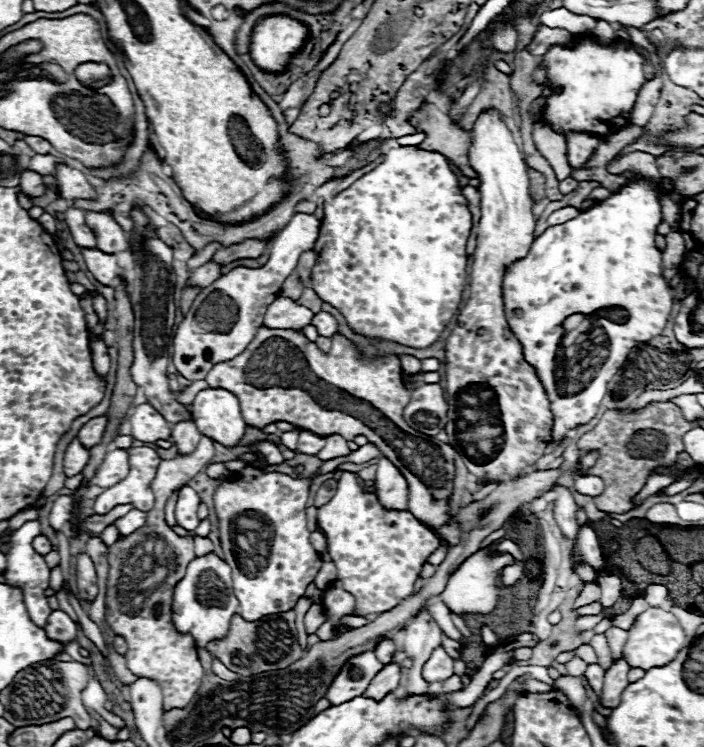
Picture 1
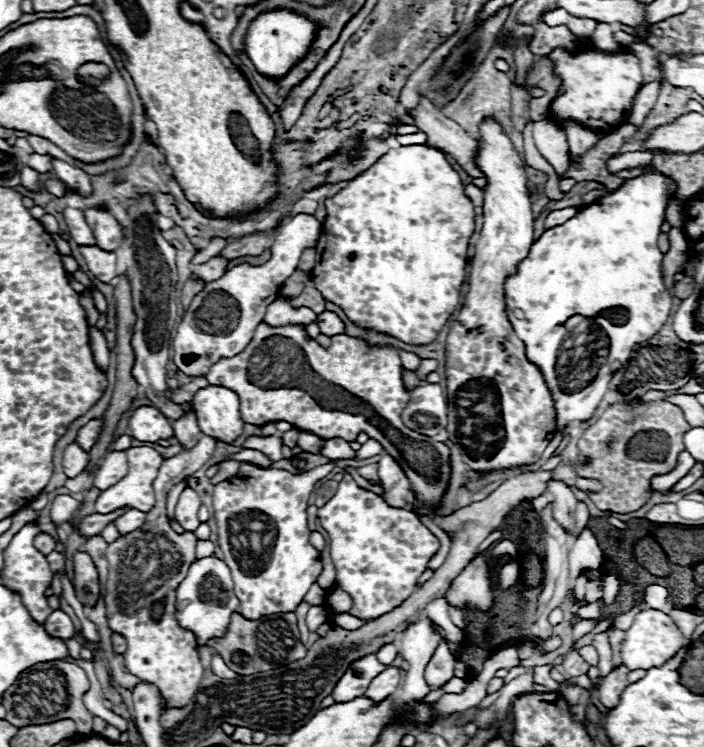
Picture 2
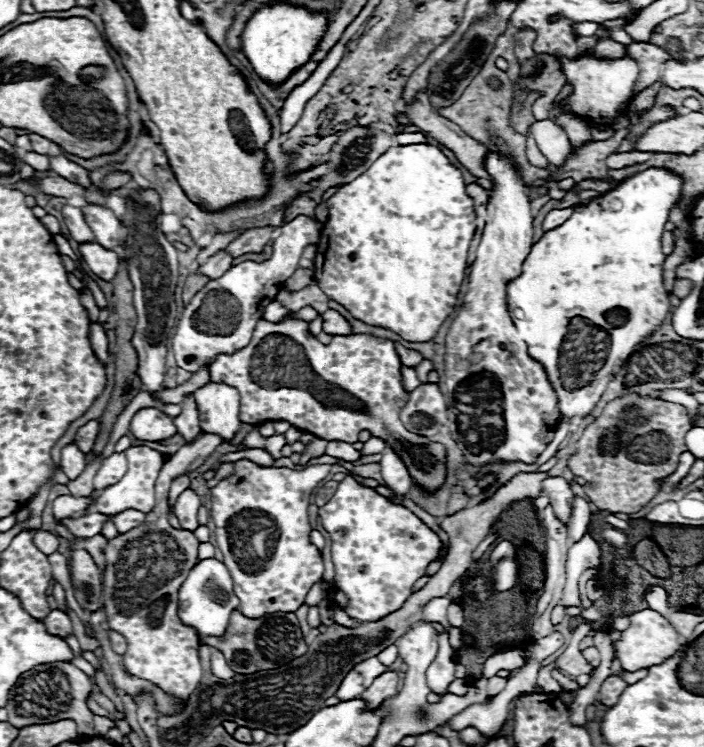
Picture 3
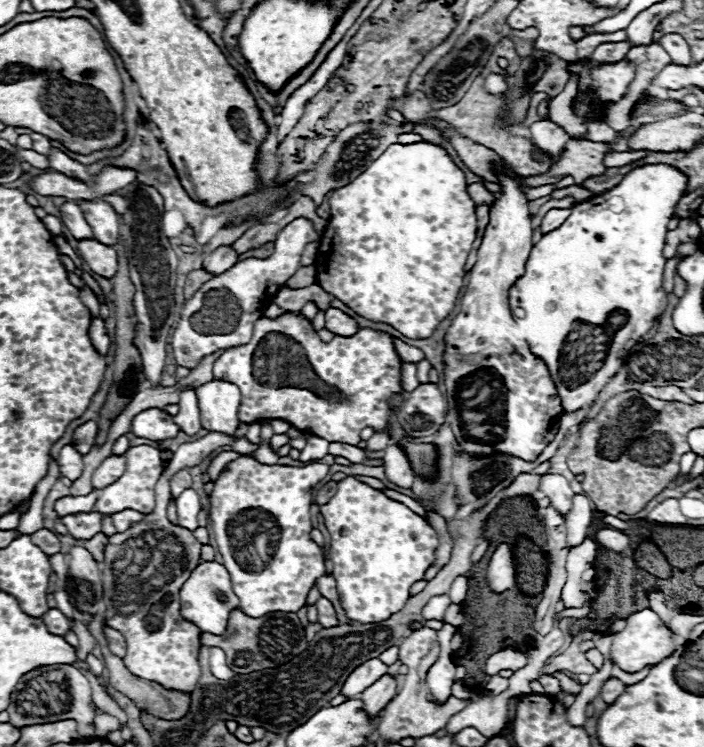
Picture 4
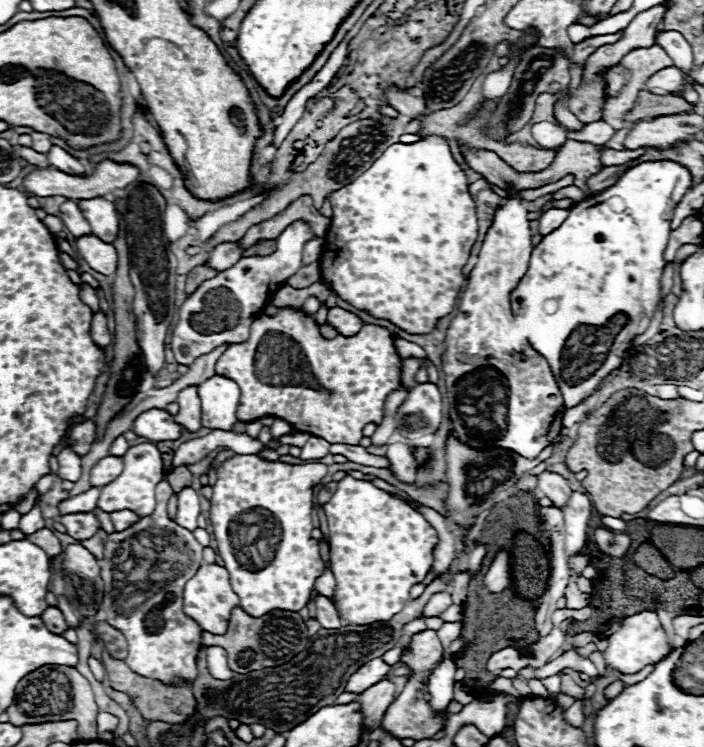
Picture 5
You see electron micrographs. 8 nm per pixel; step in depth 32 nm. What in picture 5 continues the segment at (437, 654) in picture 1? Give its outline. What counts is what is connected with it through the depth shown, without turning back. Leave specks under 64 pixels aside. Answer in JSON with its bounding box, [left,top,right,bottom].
[428,648,456,710]

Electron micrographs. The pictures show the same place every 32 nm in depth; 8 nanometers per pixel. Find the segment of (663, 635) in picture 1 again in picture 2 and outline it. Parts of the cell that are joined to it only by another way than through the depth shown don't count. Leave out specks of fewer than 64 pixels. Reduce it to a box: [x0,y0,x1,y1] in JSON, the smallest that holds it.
[622,608,688,670]

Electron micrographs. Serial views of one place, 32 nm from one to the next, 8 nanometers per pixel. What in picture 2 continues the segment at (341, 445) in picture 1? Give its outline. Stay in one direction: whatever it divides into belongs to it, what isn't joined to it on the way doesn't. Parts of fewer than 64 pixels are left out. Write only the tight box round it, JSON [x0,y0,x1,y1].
[320,438,356,460]

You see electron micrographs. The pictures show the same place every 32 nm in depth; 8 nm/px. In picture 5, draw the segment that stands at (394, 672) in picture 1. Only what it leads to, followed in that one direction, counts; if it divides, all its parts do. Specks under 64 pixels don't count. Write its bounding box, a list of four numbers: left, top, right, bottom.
[358,678,396,730]

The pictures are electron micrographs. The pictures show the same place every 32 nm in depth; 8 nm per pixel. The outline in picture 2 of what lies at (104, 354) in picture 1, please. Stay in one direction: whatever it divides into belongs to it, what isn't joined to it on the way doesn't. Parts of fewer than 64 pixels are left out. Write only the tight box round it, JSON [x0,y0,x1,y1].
[90,328,110,372]

